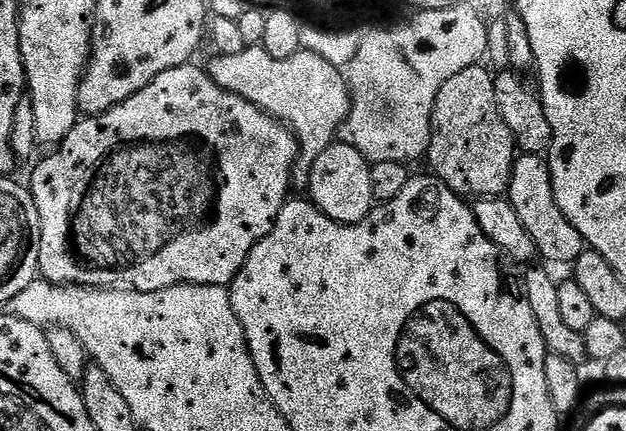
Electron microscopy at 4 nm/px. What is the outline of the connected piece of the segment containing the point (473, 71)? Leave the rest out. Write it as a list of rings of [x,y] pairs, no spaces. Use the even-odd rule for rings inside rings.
[[[481,64],[468,67],[458,75],[453,75],[444,83],[436,95],[434,114],[431,117],[431,145],[428,160],[433,176],[443,181],[448,188],[459,195],[471,193],[474,199],[498,199],[509,190],[510,177],[514,173],[516,146],[514,136],[504,123],[496,103],[494,77]]]

